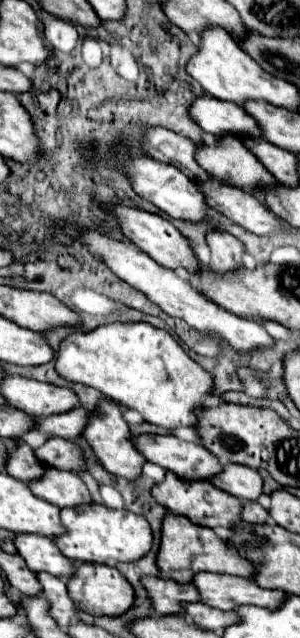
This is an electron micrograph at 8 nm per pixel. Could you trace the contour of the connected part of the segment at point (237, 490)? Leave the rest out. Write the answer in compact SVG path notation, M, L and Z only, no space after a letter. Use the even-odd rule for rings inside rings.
M229 464L223 468L219 476L211 480L217 488L229 492L231 496L237 496L239 500L259 500L263 494L263 478L259 476L257 470L247 468L247 466L235 466Z

